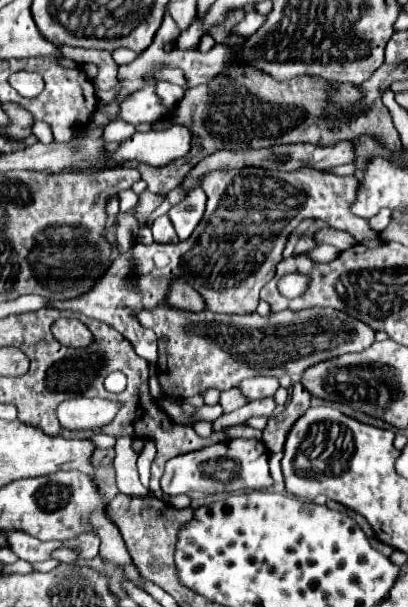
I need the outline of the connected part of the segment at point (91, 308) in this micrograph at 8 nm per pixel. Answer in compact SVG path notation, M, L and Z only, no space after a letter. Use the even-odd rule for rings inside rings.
M245 167L245 169L233 169L233 171L213 171L203 177L203 189L207 195L207 209L203 215L203 221L197 225L197 231L187 241L179 241L175 245L141 245L135 243L127 253L123 253L119 259L113 261L109 271L103 275L103 279L97 281L97 285L71 301L53 301L53 307L57 309L69 309L83 313L91 319L103 321L117 331L121 331L133 345L135 353L143 357L147 363L157 363L157 337L151 329L145 329L137 323L133 317L135 309L161 305L165 301L165 295L169 295L169 289L175 281L183 279L187 285L191 285L203 299L205 307L217 313L253 313L259 301L259 291L265 283L269 283L275 275L275 265L283 259L283 249L289 239L289 235L297 229L297 225L303 219L321 219L329 227L351 233L357 241L363 239L377 239L379 235L369 229L369 221L351 215L349 203L355 201L357 191L357 179L353 175L337 177L329 175L317 169L303 167L295 173L271 173L265 169ZM129 267L137 267L137 279L129 279Z

